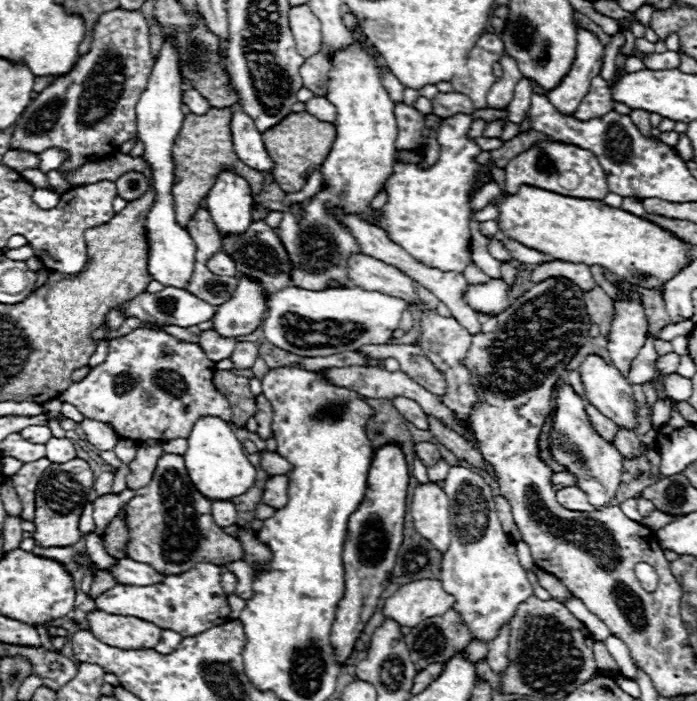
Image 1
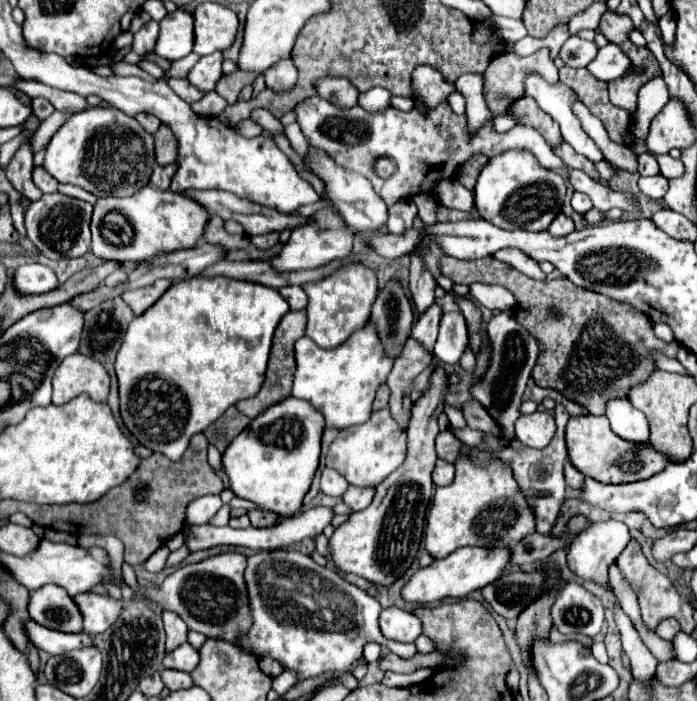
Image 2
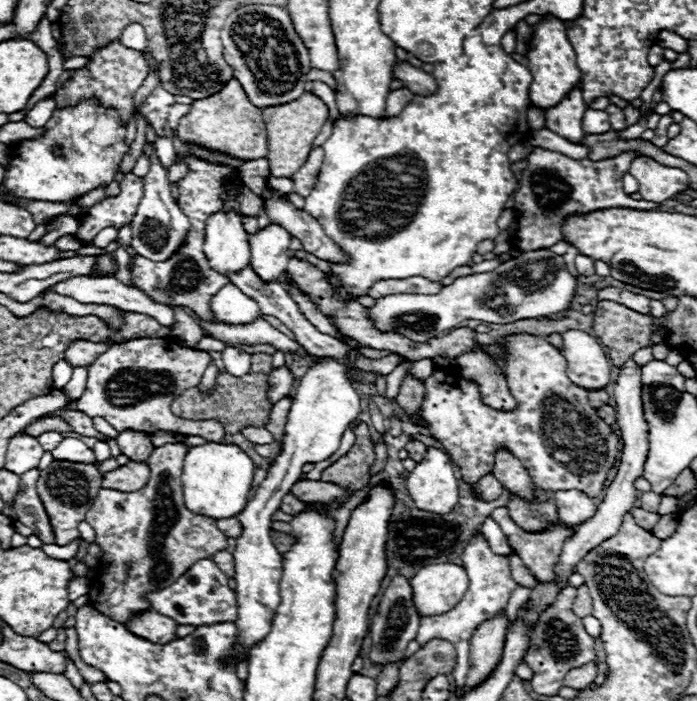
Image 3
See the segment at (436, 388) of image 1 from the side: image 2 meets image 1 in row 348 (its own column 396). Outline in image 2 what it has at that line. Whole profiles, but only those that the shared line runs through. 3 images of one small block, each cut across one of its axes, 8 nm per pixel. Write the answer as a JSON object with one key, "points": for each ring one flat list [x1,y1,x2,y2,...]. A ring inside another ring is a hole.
{"points":[[412,338,406,342,404,352,396,358,394,368,388,376,388,386,390,386,390,412,394,416,394,420,398,422,398,426,402,430,408,428,410,422,410,412,402,408,402,396,406,392,406,388,412,384,412,380,432,362,432,354,424,352,424,348,420,348,420,344,416,344]]}

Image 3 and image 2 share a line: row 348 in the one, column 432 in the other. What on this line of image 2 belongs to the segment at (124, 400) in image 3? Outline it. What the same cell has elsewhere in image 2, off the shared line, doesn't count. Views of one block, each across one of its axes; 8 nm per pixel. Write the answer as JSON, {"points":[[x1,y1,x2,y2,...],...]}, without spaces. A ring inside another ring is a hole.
{"points":[[316,98,316,100,304,100,304,104,296,106,294,110,298,114,298,124,304,136,308,138,308,142,316,144,318,148,324,148,336,160,336,164,366,176,388,206,404,198,414,198,416,194,432,194,434,186,442,178,456,176,458,168,470,156,484,154,492,158,508,148,528,148,546,168,552,168,558,172,568,170,570,184,574,188,582,188,582,192,586,192,592,198,595,208,602,211,619,208,624,212,638,212,638,200,634,198,634,194,614,190,606,184,592,180,584,172,576,172,568,168,558,156,552,156,552,150,542,138,542,134,526,124,516,124,508,132,496,132,490,120,482,124,478,130,470,132,466,114,452,112,452,108,446,102,438,104,436,108,424,108,424,110,414,106,410,112,402,112,394,106,388,106,386,110,380,110,380,112,366,112,362,106,352,106,348,110,342,110,322,98],[378,158,390,158,396,162,394,176,384,180,376,174,374,164]]}

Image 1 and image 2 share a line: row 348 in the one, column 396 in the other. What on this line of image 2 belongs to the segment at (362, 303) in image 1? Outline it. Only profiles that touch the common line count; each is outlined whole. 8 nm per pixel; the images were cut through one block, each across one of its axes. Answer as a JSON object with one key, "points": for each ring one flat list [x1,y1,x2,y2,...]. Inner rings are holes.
{"points":[[388,282,380,292,372,306,372,322,376,322,382,344,386,346,388,356,396,358,402,352,404,342,410,336,410,328,414,324,412,302,408,300,406,290,400,282]]}

